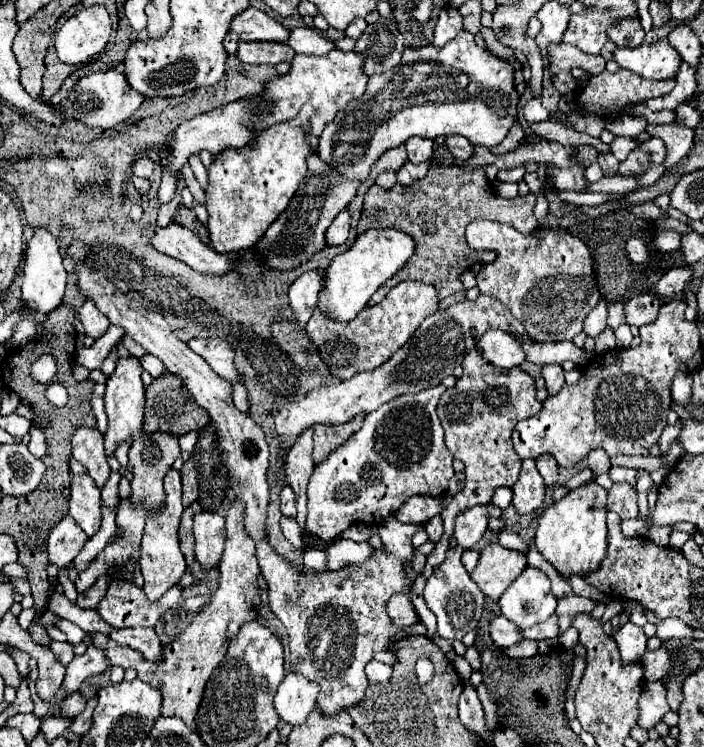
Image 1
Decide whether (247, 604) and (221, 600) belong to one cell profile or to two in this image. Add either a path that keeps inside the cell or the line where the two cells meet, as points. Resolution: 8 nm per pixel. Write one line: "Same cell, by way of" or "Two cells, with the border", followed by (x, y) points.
Same cell, by way of (236, 603)

